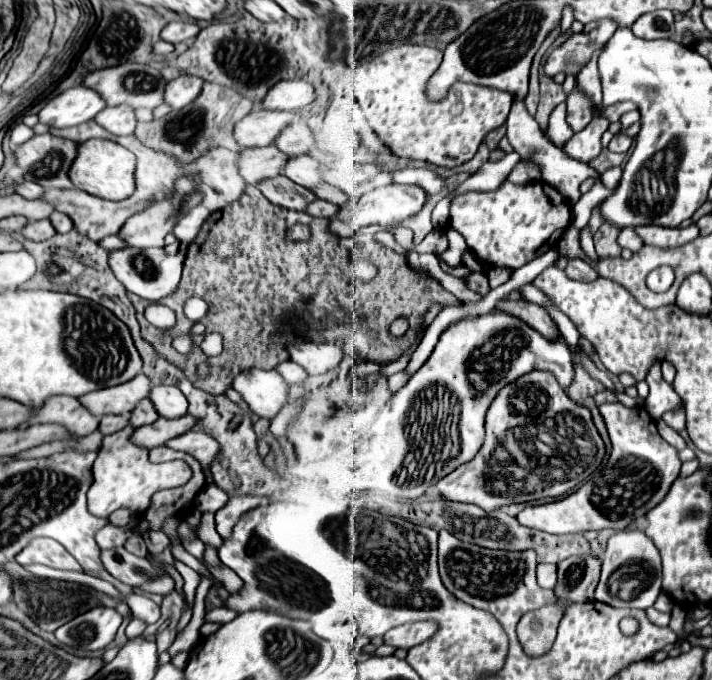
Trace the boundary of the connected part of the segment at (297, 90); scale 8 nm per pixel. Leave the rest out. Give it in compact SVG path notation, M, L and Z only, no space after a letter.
M283 80L271 86L271 90L265 94L261 108L267 110L297 110L301 106L307 106L313 102L315 92L313 86L307 82L307 88L303 88L303 80Z

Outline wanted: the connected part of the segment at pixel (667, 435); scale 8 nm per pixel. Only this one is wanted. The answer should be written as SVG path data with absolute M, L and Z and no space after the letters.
M662 419L658 420L656 425L661 437L677 450L680 451L687 447L687 443L683 437L671 427L665 425L665 422L663 422Z

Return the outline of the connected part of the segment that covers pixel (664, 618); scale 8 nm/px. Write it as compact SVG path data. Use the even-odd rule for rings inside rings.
M650 607L647 609L647 616L652 623L658 626L665 627L669 625L670 622L669 613L659 612L654 607Z

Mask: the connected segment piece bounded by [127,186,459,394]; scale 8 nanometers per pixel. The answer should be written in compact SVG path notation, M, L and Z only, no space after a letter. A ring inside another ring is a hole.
M247 186L239 200L221 210L215 210L205 220L199 238L189 246L179 290L171 298L161 300L177 314L177 324L171 330L161 332L159 328L151 326L145 320L143 310L151 302L131 292L127 292L127 296L137 312L143 340L151 342L151 346L155 346L155 352L161 354L167 362L173 362L173 366L185 370L185 376L191 382L197 364L209 362L211 374L207 382L193 382L193 386L209 394L223 394L227 388L231 388L233 378L241 370L275 368L277 362L287 360L285 346L297 340L309 342L339 340L355 348L357 342L355 332L357 326L361 326L361 322L363 322L363 350L357 352L363 358L375 362L397 360L415 340L423 316L433 302L449 306L459 304L451 292L441 288L439 282L411 270L405 256L389 248L381 248L377 254L377 266L375 280L367 284L359 282L357 278L351 276L353 261L349 260L349 252L346 249L339 248L339 237L329 232L327 218L313 218L305 212L291 212L279 208L267 202L267 198L255 186ZM297 222L307 224L311 228L311 238L307 242L289 242L285 238L285 230ZM221 240L233 240L235 256L219 258L215 254L215 244ZM191 296L201 296L209 304L209 312L201 318L201 324L205 326L205 332L223 334L223 352L219 356L207 358L203 354L203 350L199 348L203 336L191 336L193 348L185 356L177 354L177 350L171 344L175 336L189 334L189 328L193 326L193 322L187 320L187 316L183 314L183 304ZM397 318L407 318L411 324L409 332L403 338L393 338L389 334L389 324ZM373 320L377 328L371 332L369 322Z

